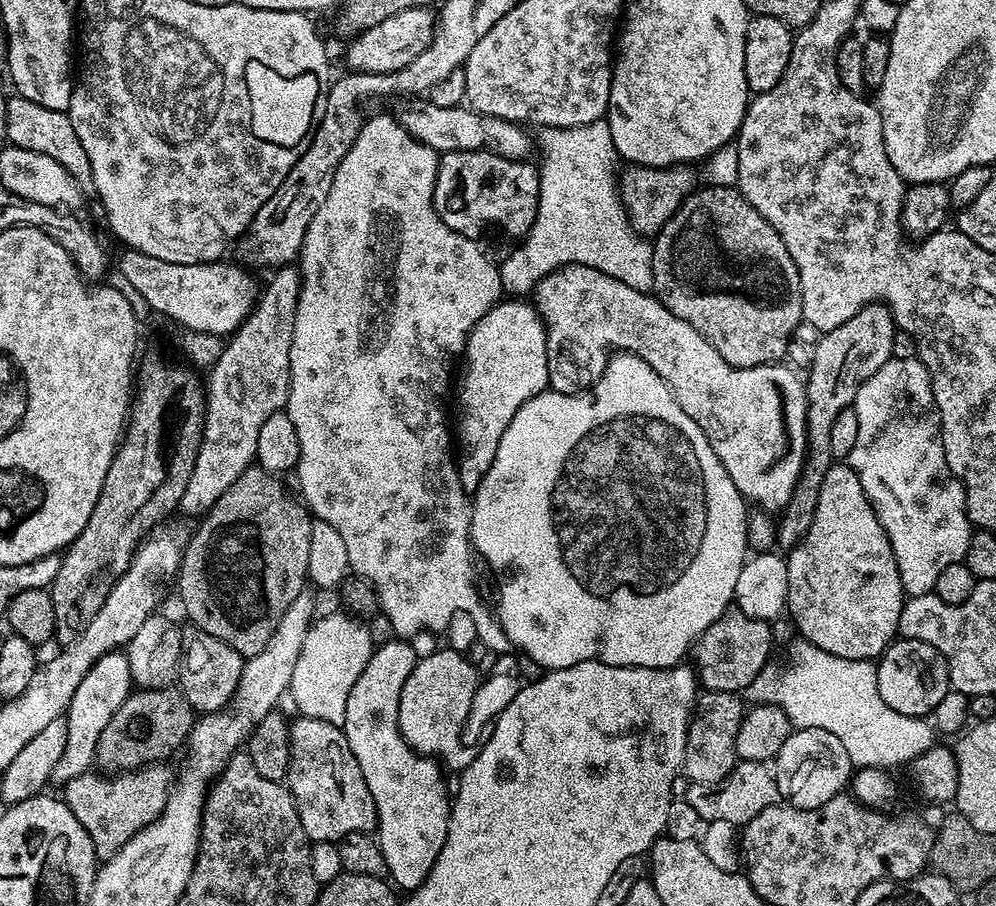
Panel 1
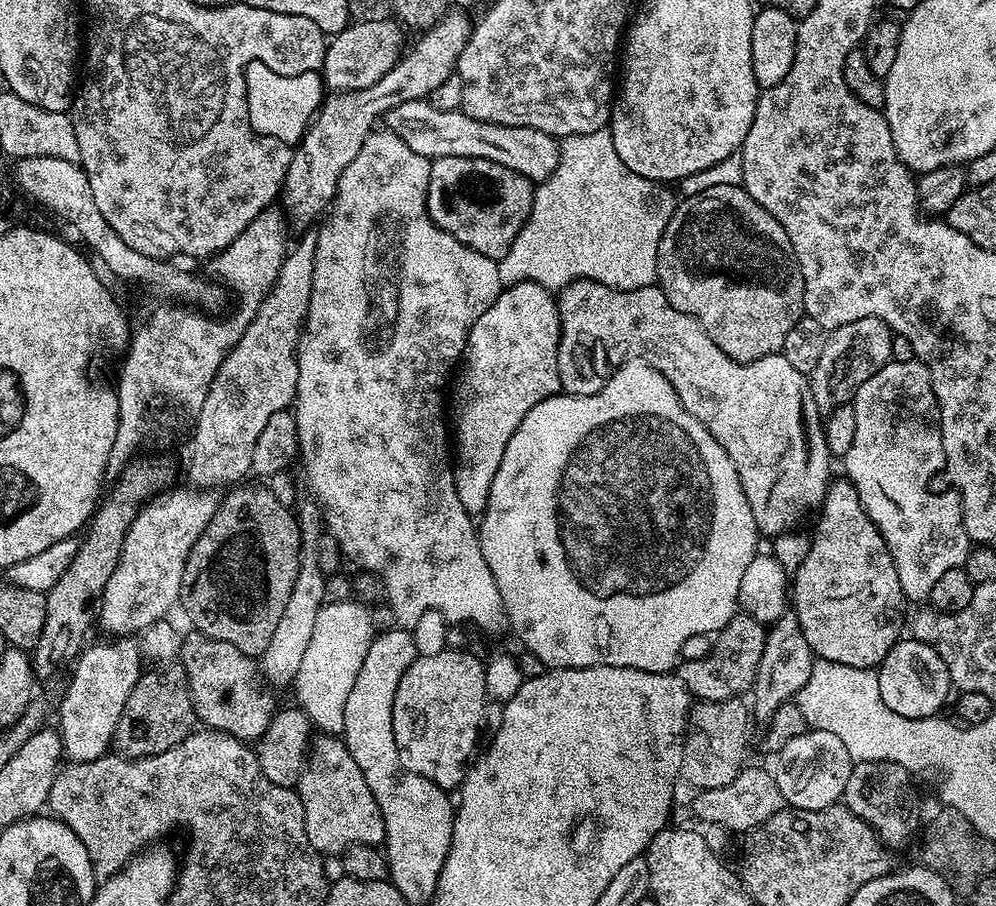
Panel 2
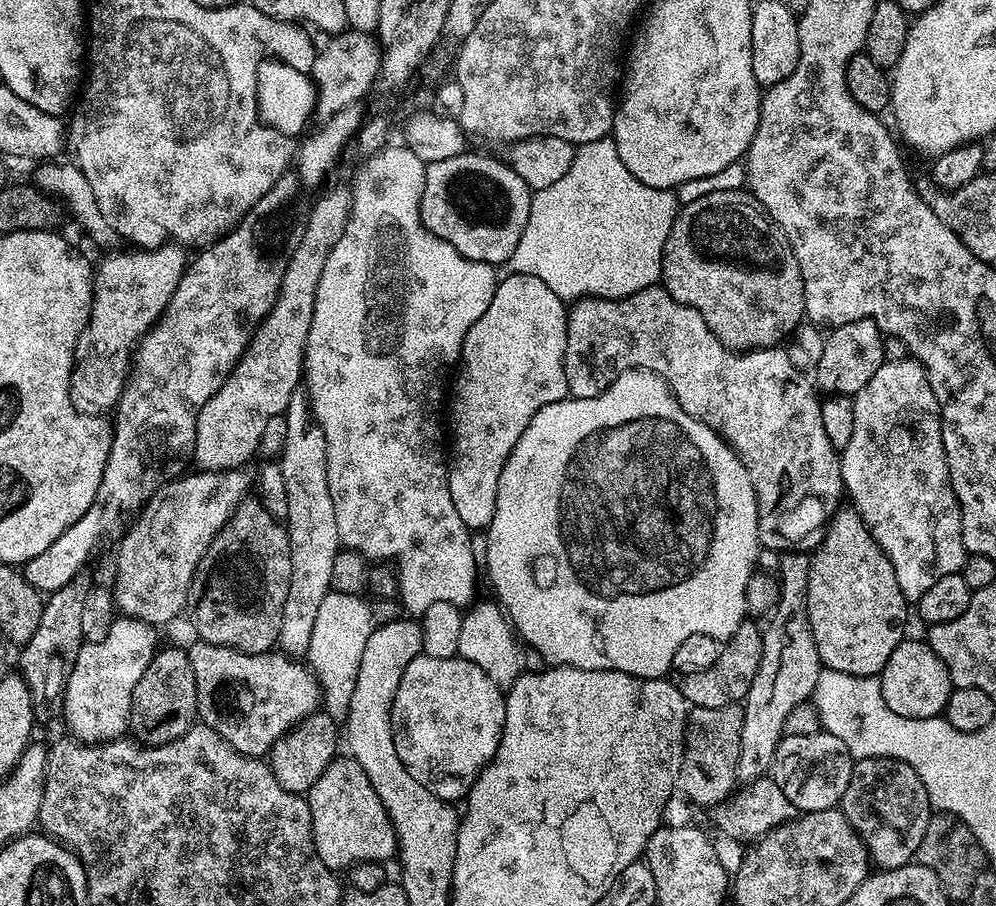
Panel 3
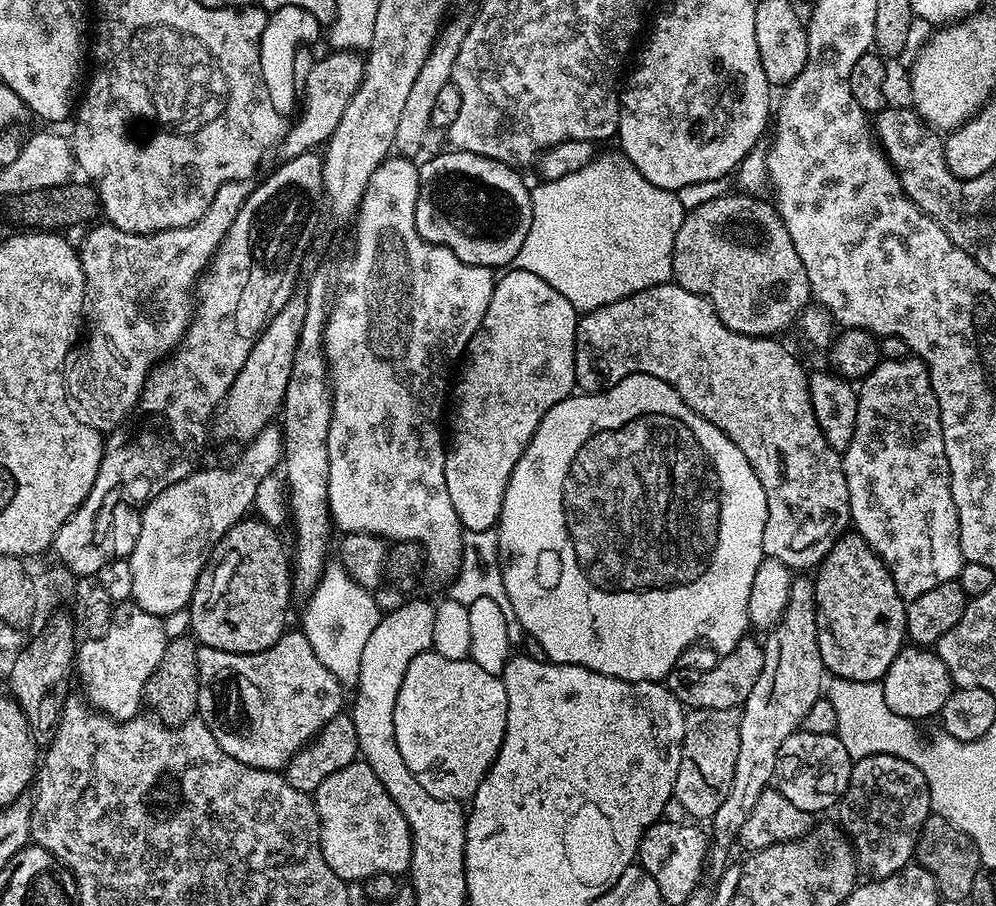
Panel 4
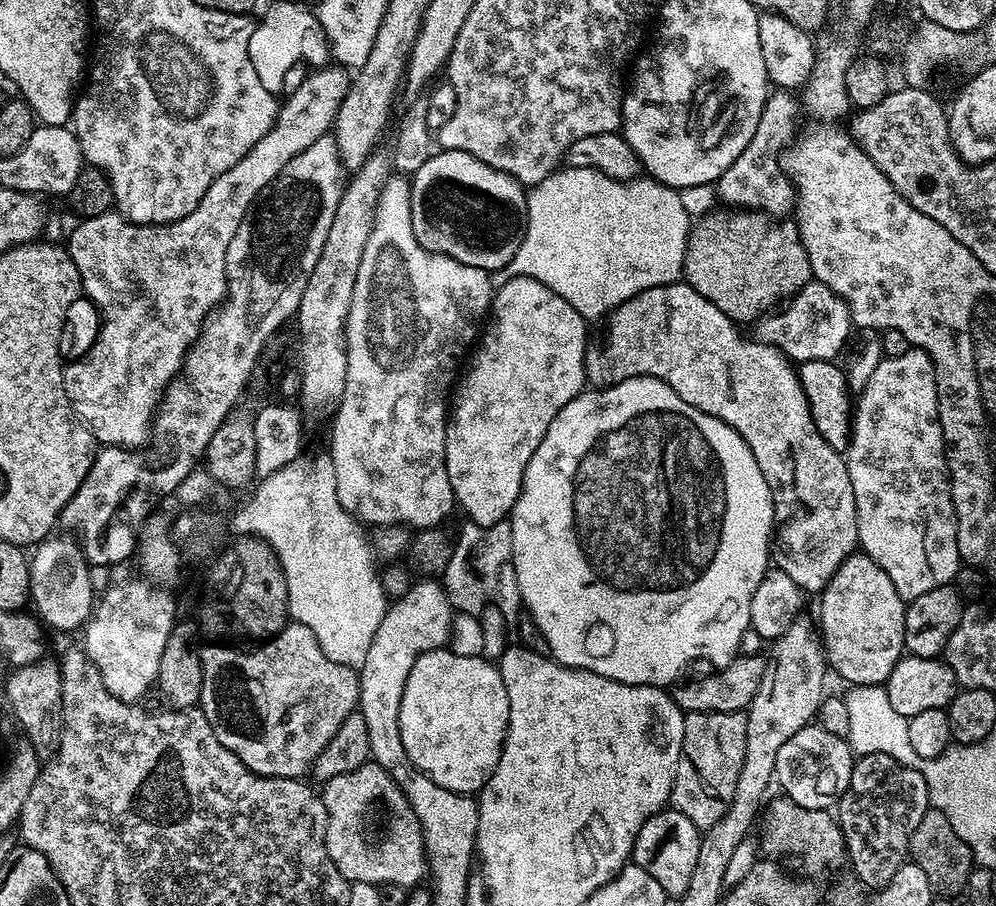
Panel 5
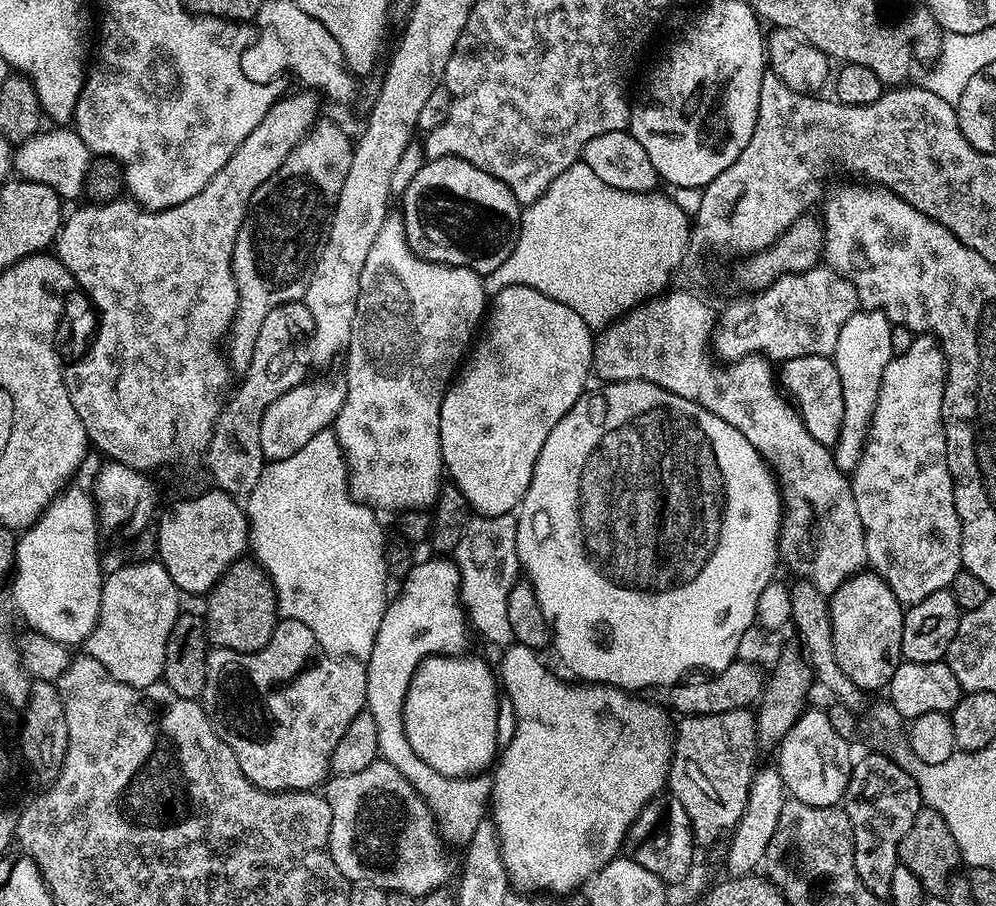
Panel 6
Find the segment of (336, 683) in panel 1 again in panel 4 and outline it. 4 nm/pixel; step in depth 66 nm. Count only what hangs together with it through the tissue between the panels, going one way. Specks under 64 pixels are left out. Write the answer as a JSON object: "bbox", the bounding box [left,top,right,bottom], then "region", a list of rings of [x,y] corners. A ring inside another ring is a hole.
{"bbox":[302,562,382,686],"region":[[[338,562],[327,565],[324,575],[315,581],[312,590],[312,597],[304,608],[302,631],[310,646],[314,646],[318,662],[322,662],[340,684],[355,686],[362,666],[362,649],[370,634],[374,634],[374,626],[378,626],[382,613],[375,605],[373,593],[358,586],[358,582],[354,582]]]}

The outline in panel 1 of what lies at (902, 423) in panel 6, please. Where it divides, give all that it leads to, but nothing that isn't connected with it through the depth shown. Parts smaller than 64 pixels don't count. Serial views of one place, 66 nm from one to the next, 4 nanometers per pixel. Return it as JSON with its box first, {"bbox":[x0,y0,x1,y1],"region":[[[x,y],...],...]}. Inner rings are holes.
{"bbox":[846,358,974,596],"region":[[[918,358],[887,360],[878,374],[860,387],[854,407],[858,414],[858,439],[854,441],[854,450],[850,450],[846,462],[858,474],[858,482],[862,482],[862,490],[866,490],[866,498],[870,498],[872,509],[878,514],[878,522],[890,538],[905,593],[921,596],[935,589],[938,574],[942,574],[946,566],[963,561],[974,531],[968,518],[964,484],[946,462],[932,373]]]}

